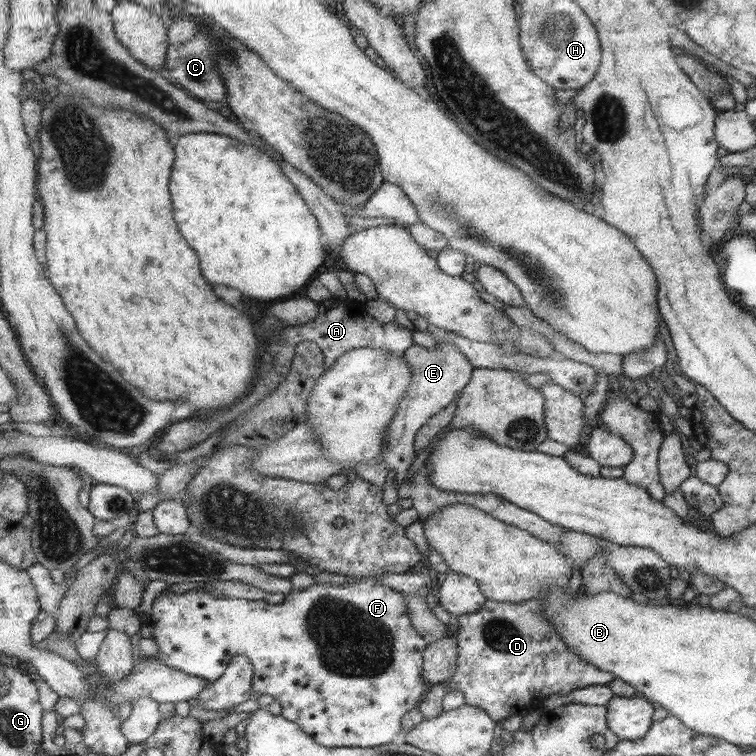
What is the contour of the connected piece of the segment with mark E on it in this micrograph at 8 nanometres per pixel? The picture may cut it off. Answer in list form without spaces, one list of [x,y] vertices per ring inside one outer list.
[[[437,341],[432,350],[421,346],[410,346],[402,352],[410,370],[410,381],[404,393],[399,397],[394,413],[386,424],[380,440],[380,458],[386,463],[388,470],[395,474],[393,485],[399,486],[406,478],[406,472],[411,464],[413,454],[413,436],[439,410],[449,406],[453,398],[462,392],[462,389],[472,378],[472,363],[465,354],[451,343]]]

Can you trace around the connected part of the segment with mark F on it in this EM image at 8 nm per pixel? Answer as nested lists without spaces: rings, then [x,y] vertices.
[[[361,577],[342,585],[311,583],[307,588],[289,591],[281,604],[267,603],[265,600],[216,598],[199,589],[188,590],[182,595],[173,593],[166,595],[166,592],[161,592],[152,603],[149,618],[148,623],[154,623],[152,639],[157,643],[158,654],[154,654],[152,658],[158,662],[157,664],[163,664],[173,670],[179,670],[184,674],[201,678],[205,682],[211,682],[217,681],[217,678],[224,674],[233,656],[243,655],[251,661],[252,691],[257,694],[268,694],[272,700],[279,702],[279,706],[282,707],[282,717],[288,719],[289,722],[296,723],[309,738],[313,739],[313,742],[320,743],[321,746],[373,748],[388,745],[391,743],[391,738],[401,731],[404,714],[413,708],[413,704],[417,704],[422,699],[423,688],[427,688],[427,683],[421,679],[421,654],[424,654],[425,642],[421,640],[421,634],[415,632],[400,592],[377,582],[375,577]]]

